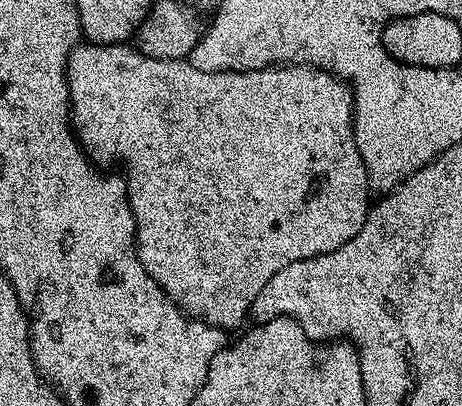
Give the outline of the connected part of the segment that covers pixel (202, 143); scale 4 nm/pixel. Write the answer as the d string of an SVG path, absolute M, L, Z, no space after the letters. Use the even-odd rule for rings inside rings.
M82 42L74 48L71 55L69 55L67 70L65 71L67 74L67 86L69 87L71 127L77 137L77 141L81 143L81 149L84 150L85 155L89 157L94 165L122 164L125 167L123 175L126 181L128 181L127 199L137 219L137 257L141 259L141 264L147 270L147 274L151 278L155 278L155 282L159 282L161 289L181 307L182 312L188 314L190 317L203 320L207 324L213 324L216 328L230 330L229 328L235 327L236 324L243 323L245 318L247 320L255 298L259 297L259 292L263 290L264 284L271 281L271 278L275 277L275 274L279 273L279 270L282 270L285 266L290 266L293 262L315 258L313 252L305 252L305 240L313 240L313 248L317 248L317 253L323 255L329 251L338 250L345 242L350 242L351 238L355 237L353 228L349 228L349 220L353 220L353 176L325 176L325 144L305 144L305 136L309 136L309 132L313 132L313 140L357 140L355 121L349 116L349 93L347 93L341 84L337 84L336 80L331 80L328 76L321 75L320 72L302 71L293 64L260 68L259 70L251 70L250 72L208 72L207 70L195 70L195 66L189 63L188 59L156 60L138 51L136 47L131 46L131 48L128 48L129 46L125 42L120 44ZM301 168L305 168L305 176L297 176L297 172L301 172ZM313 168L321 168L321 176L317 176L317 172L313 172ZM333 220L337 220L337 224L341 224L341 220L345 220L345 236L341 236L341 232L337 232L337 228L333 228Z

